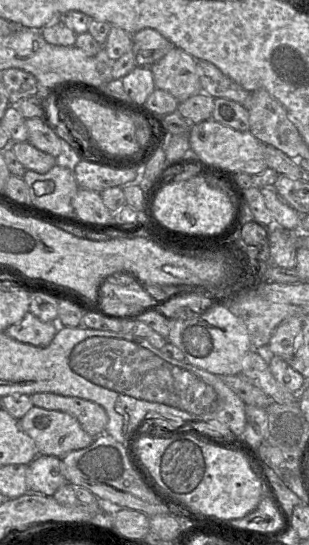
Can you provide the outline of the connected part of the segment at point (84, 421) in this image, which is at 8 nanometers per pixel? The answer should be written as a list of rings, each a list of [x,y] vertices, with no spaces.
[[[51,392],[35,393],[30,397],[36,407],[62,411],[74,416],[83,430],[93,437],[106,432],[108,415],[105,409],[95,402]]]

